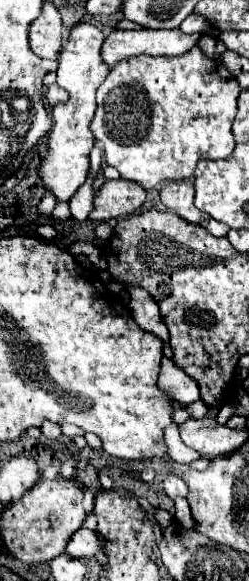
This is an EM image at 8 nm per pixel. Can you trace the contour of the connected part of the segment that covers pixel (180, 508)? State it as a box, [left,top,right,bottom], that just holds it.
[175,498,193,528]

